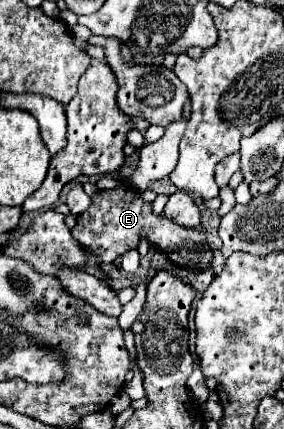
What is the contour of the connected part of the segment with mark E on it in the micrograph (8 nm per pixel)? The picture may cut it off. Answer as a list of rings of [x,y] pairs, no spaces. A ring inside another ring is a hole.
[[[121,183],[115,189],[95,191],[91,199],[93,199],[91,207],[77,217],[77,225],[71,229],[71,233],[79,243],[83,243],[87,249],[93,251],[93,255],[101,257],[103,261],[113,263],[125,251],[137,249],[139,241],[145,237],[153,247],[165,253],[165,257],[171,263],[179,267],[203,271],[211,265],[213,249],[209,247],[209,241],[205,239],[201,229],[181,227],[173,223],[171,219],[167,219],[163,213],[155,215],[151,209],[151,203],[143,201],[141,193],[135,187]]]

